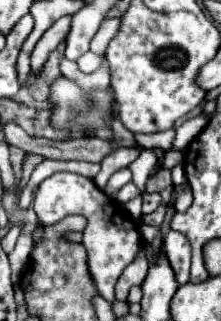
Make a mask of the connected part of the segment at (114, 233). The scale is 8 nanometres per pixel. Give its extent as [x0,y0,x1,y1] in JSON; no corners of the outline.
[34,172,142,302]

